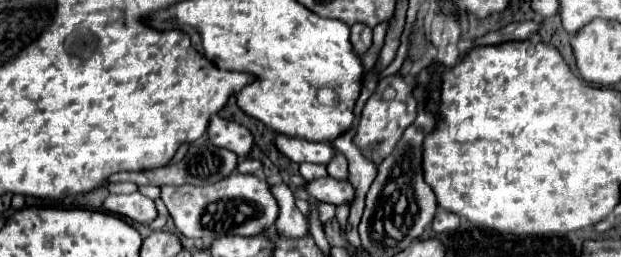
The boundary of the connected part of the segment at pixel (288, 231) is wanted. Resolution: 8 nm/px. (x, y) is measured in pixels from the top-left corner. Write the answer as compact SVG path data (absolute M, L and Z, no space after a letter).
M281 181L281 183L271 187L271 193L279 205L279 217L275 221L275 229L283 237L305 237L305 235L309 235L307 221L301 215L301 211L295 207L295 197L293 197L291 189Z

